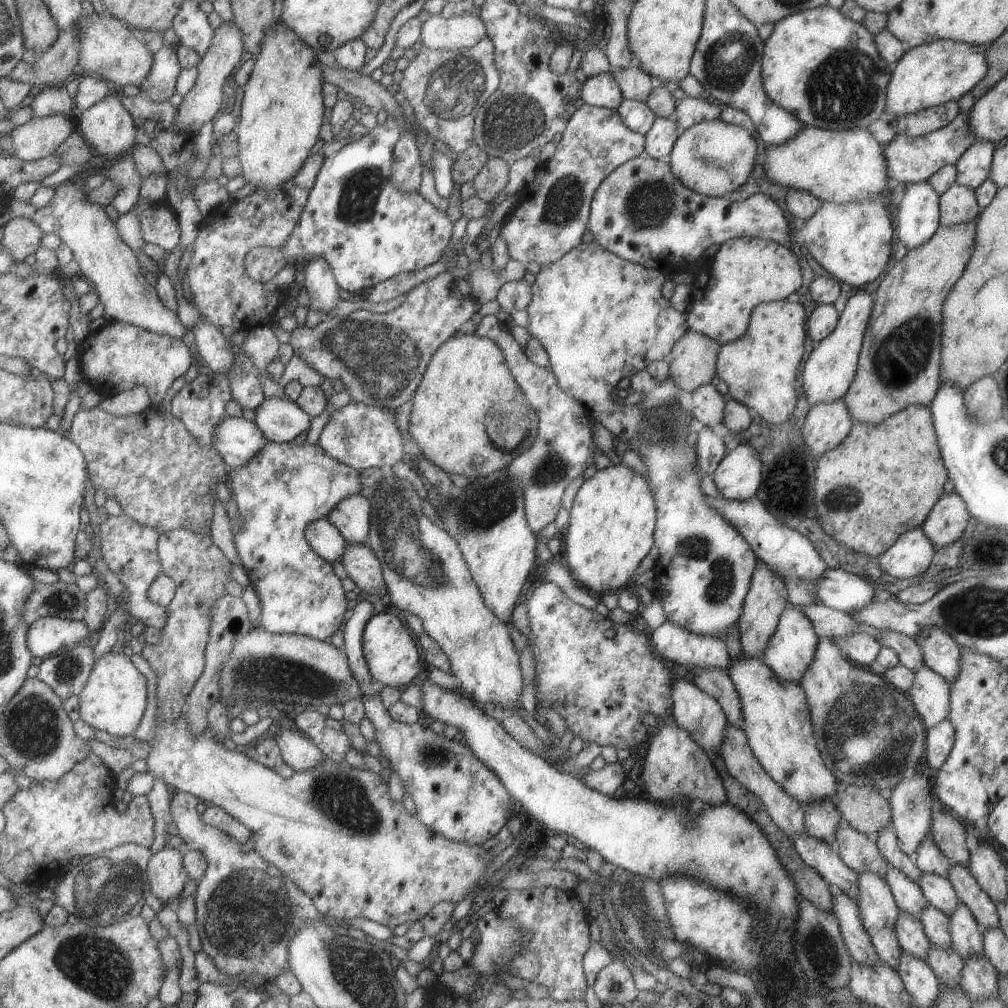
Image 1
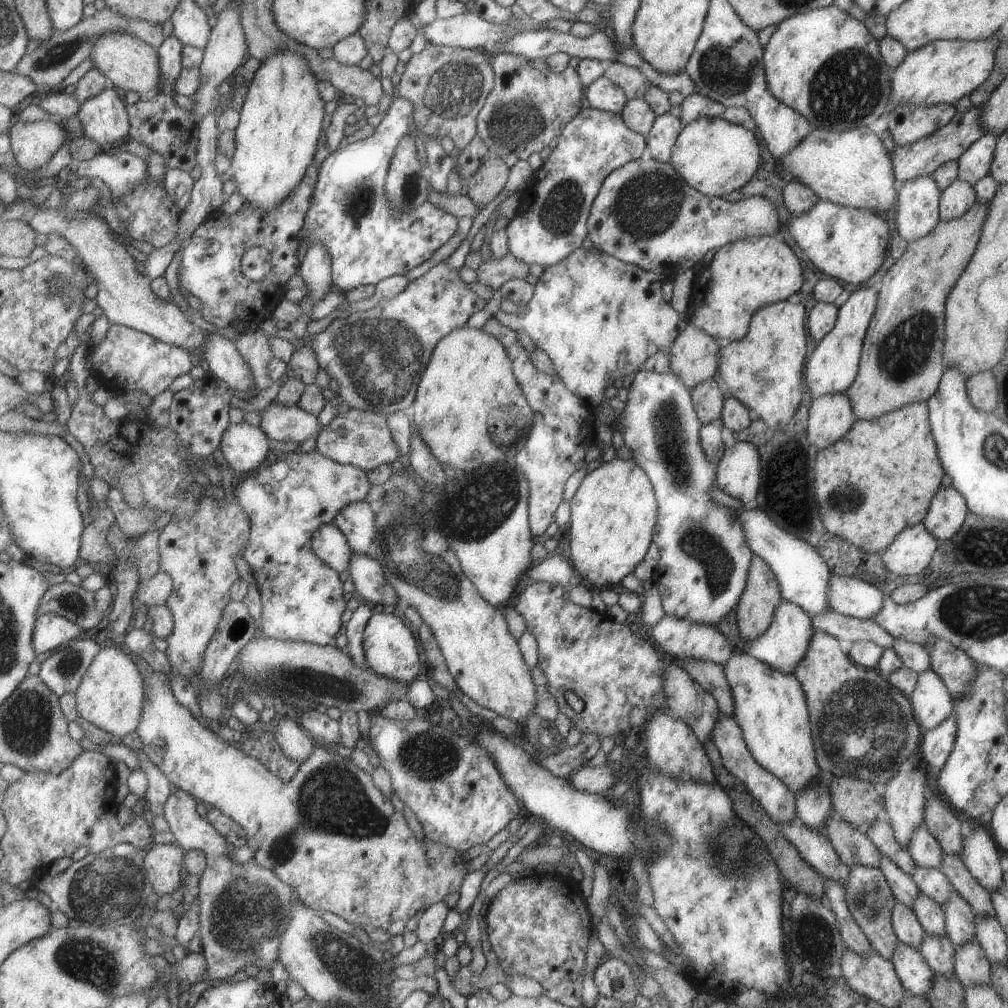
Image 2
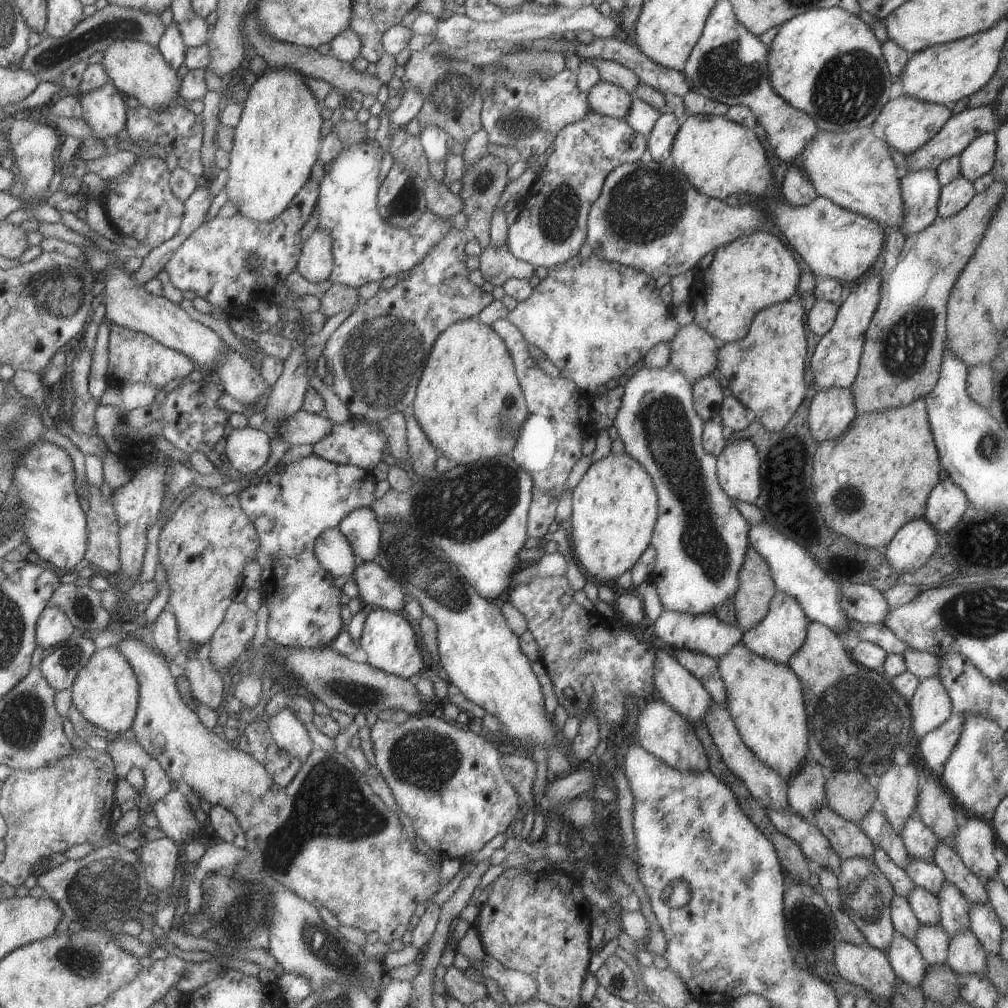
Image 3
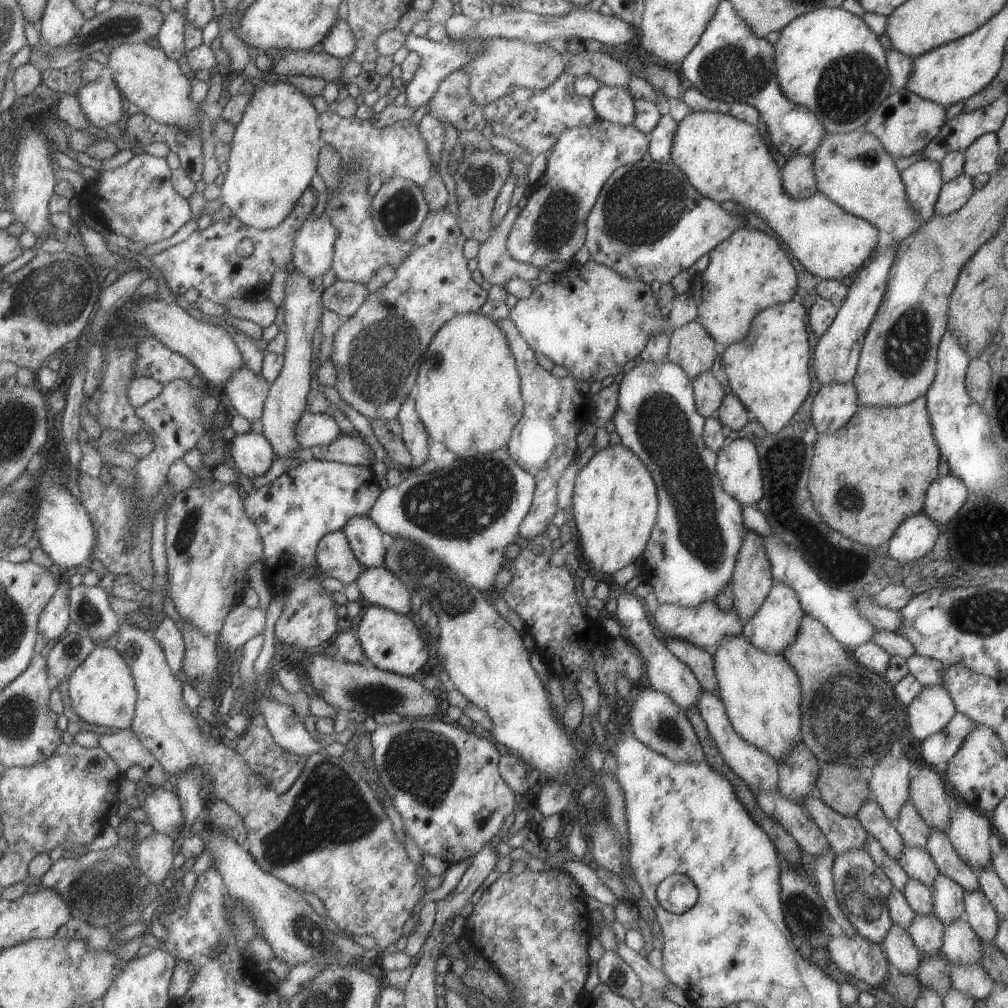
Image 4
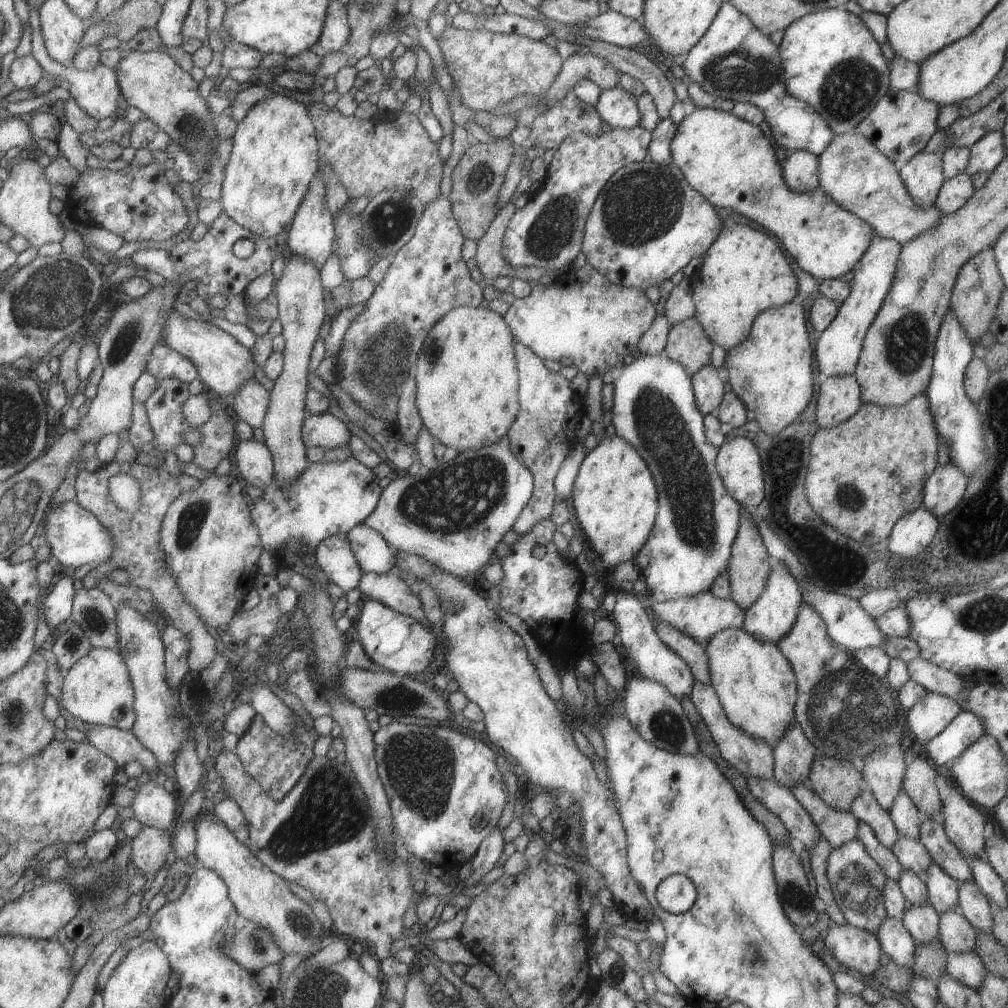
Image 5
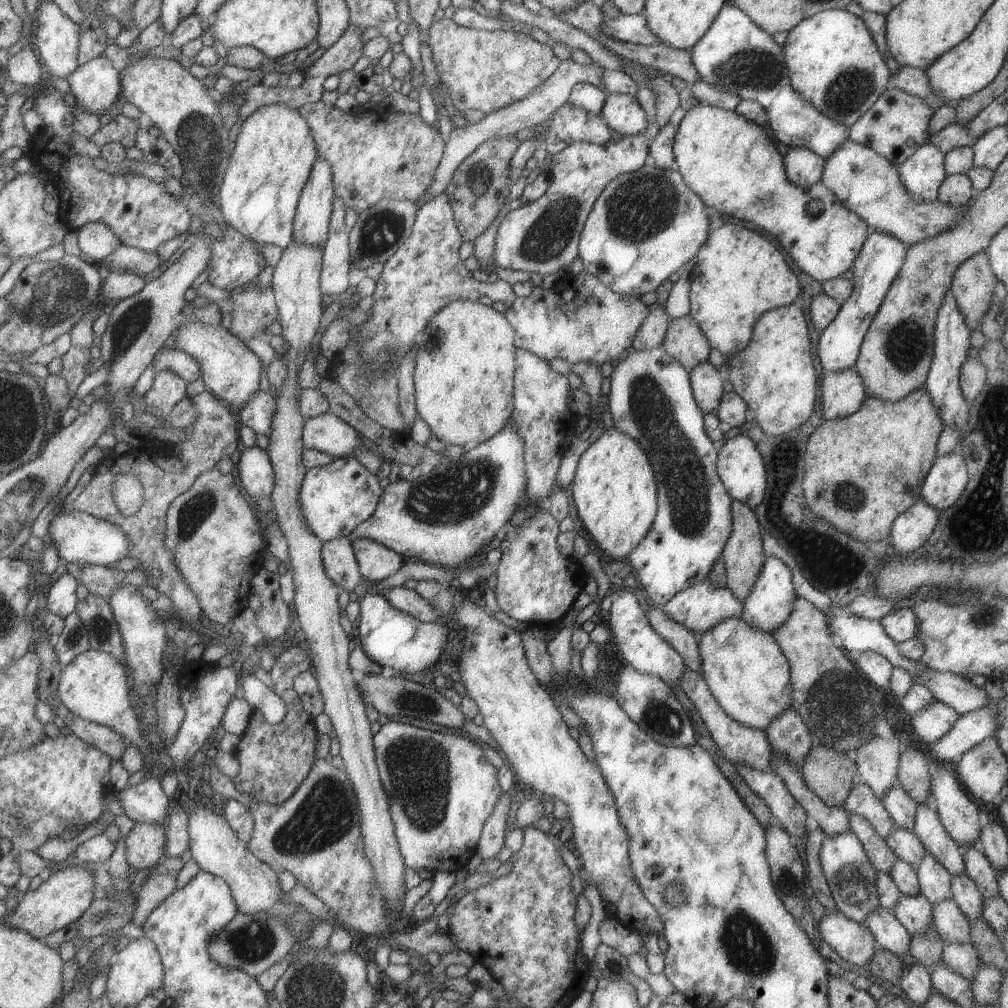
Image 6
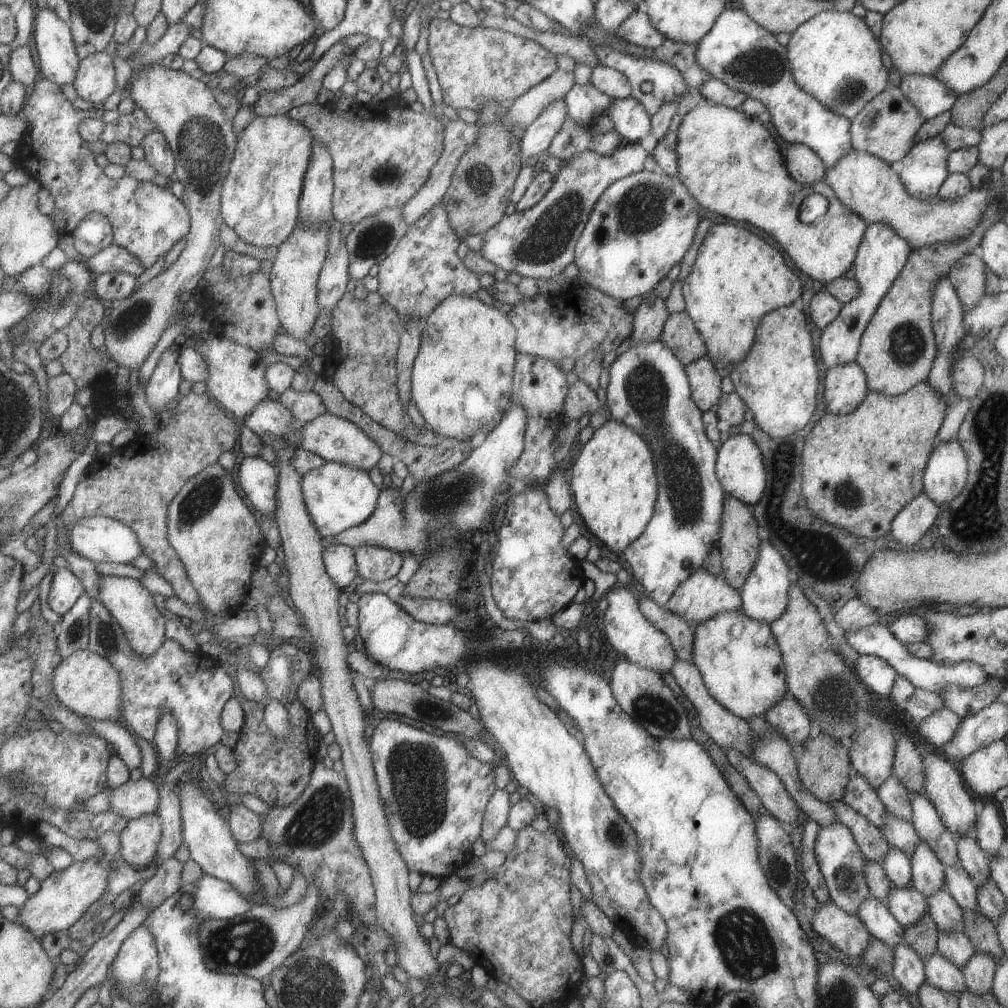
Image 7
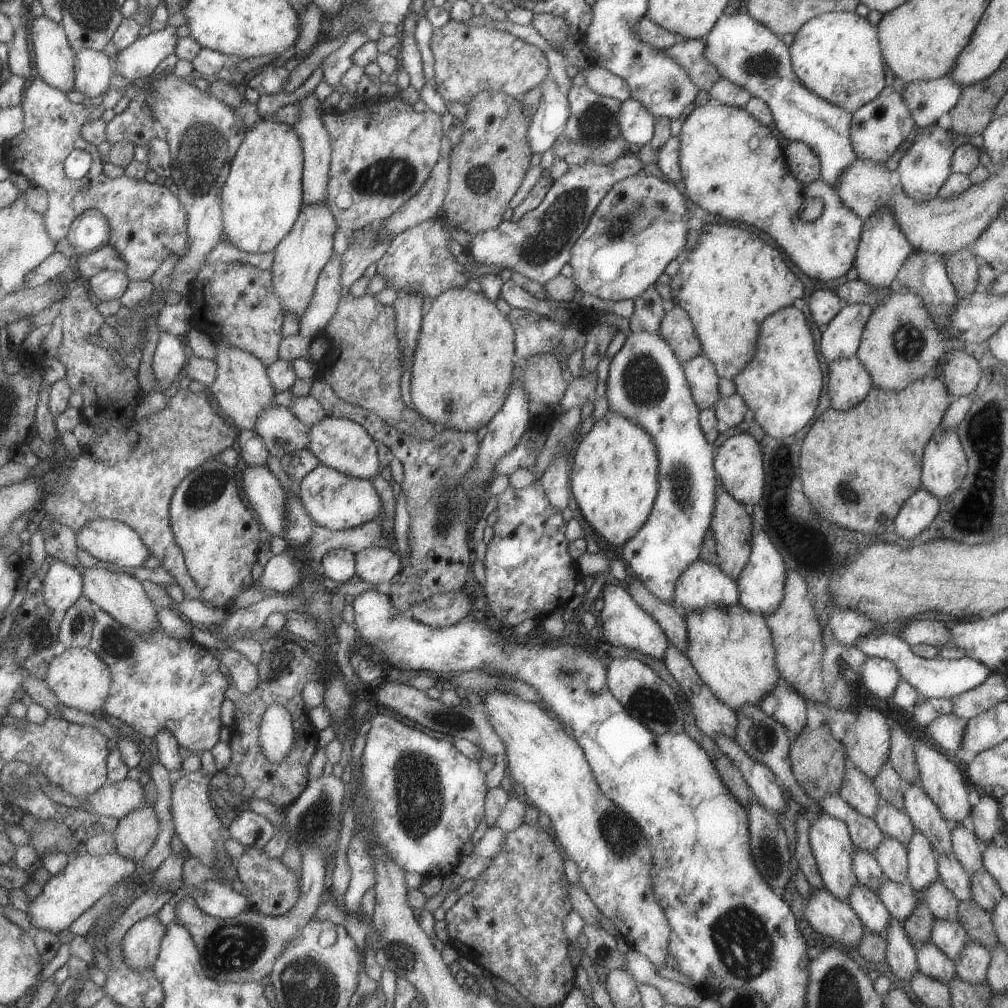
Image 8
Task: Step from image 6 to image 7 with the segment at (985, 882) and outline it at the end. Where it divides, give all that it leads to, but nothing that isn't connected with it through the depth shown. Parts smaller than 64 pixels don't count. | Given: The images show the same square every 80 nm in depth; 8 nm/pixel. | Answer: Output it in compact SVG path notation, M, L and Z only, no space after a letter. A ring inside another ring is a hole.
M965 835L955 838L959 864L978 885L982 885L990 878L988 854L981 850L976 840Z

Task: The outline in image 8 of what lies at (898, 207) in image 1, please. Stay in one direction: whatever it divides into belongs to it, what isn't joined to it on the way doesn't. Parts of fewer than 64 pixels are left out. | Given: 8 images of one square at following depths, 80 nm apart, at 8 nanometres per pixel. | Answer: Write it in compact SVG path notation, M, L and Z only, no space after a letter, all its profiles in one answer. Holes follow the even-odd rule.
M936 123L926 126L926 128L917 128L909 139L913 139L913 143L897 162L896 170L899 174L900 186L907 196L925 202L936 196L939 187L952 173L950 160L954 147L948 132Z

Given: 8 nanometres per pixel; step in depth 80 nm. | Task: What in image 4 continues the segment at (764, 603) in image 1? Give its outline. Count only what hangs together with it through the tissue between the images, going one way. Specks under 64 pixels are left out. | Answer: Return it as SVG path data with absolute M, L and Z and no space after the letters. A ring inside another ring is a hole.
M746 530L730 580L732 608L743 625L759 610L774 583L761 541L755 531Z

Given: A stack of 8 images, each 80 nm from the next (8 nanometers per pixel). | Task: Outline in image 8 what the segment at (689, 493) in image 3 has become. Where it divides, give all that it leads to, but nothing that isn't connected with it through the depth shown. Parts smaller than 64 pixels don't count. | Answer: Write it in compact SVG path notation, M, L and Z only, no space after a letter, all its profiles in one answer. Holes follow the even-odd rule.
M630 333L620 350L611 358L605 386L608 410L640 426L651 437L658 460L658 489L649 516L635 536L622 544L619 555L625 560L626 570L634 579L660 601L671 604L675 583L680 574L698 558L705 532L710 530L715 489L719 484L711 456L713 445L701 430L699 410L693 402L682 363L658 333Z

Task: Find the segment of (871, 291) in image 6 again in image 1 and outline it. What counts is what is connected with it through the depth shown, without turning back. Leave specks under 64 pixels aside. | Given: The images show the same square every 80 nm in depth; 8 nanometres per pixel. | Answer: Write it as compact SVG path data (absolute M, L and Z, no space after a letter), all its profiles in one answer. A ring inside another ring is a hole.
M857 292L851 295L838 316L835 328L819 341L800 369L800 384L807 404L830 403L842 398L856 373L863 335L869 322L873 294Z

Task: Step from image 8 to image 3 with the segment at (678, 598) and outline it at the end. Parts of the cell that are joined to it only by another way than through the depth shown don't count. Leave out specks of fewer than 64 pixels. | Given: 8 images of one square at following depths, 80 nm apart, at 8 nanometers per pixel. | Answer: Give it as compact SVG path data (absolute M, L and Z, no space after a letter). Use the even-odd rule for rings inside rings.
M663 609L659 618L653 623L654 634L669 648L685 649L710 656L717 660L728 653L728 650L740 642L742 632L735 624L722 623L713 613L690 615Z

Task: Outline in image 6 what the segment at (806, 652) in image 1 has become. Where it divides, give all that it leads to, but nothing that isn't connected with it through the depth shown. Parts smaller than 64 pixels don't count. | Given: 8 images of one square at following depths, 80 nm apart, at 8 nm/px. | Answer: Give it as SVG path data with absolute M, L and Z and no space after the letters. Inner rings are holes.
M765 557L754 587L742 602L741 619L752 629L769 633L772 636L772 632L777 630L789 618L796 596L791 583L789 568L780 559Z

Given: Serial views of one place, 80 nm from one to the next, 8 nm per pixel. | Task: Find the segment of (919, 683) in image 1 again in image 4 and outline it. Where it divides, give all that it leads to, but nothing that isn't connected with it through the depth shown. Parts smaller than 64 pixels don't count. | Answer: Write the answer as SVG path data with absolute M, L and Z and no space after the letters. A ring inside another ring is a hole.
M925 685L906 707L909 730L923 740L943 728L956 713L953 701L943 685Z

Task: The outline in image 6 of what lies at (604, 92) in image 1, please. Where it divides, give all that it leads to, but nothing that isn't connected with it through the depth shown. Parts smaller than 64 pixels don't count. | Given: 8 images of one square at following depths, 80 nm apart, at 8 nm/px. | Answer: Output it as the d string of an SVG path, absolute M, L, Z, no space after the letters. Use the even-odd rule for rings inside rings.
M607 93L600 115L616 136L639 134L650 129L635 95Z

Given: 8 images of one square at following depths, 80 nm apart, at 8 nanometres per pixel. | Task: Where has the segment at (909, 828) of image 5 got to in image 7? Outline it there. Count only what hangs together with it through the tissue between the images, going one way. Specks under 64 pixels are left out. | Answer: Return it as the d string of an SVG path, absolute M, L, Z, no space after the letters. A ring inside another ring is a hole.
M893 772L883 781L883 784L880 784L876 793L887 813L891 813L908 823L910 822L912 808L910 807L909 792Z

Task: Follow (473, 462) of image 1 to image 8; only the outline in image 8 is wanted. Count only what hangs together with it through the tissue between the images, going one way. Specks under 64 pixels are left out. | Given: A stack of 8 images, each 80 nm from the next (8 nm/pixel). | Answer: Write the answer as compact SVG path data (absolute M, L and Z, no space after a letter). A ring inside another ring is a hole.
M465 287L459 289L444 290L439 296L436 296L429 302L430 308L427 313L422 316L419 338L414 350L412 365L410 366L410 397L414 404L414 409L425 420L428 420L435 430L443 428L459 431L460 433L476 432L482 426L487 426L488 422L493 418L494 414L499 412L501 405L505 402L505 397L508 394L508 388L514 380L514 330L507 317L495 307L495 303L489 302L482 293L476 294Z

